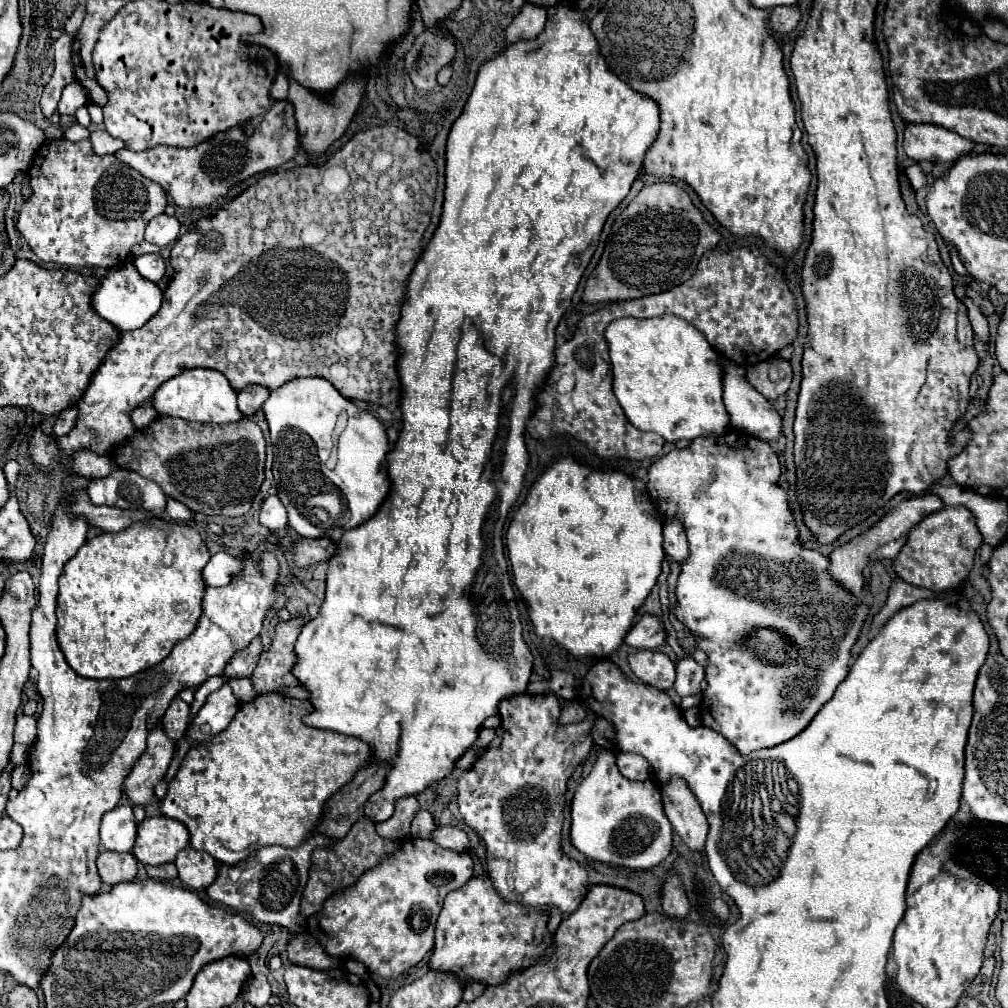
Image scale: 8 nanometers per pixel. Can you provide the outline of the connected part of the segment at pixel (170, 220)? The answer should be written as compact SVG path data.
M160 214L156 218L152 218L146 226L146 242L158 244L158 246L170 246L176 242L180 232L180 222L174 216L166 216Z

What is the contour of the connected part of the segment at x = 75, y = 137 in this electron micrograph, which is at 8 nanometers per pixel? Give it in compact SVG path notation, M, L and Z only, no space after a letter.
M74 124L74 126L70 126L70 128L64 132L64 138L70 138L72 142L80 142L80 140L88 138L88 134L90 134L90 130L88 130L86 126Z

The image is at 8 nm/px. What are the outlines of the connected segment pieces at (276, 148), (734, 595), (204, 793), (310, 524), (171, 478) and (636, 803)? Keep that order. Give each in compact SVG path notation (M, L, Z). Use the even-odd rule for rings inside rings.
M274 102L260 126L248 136L240 126L222 130L212 138L192 146L192 148L174 148L174 146L156 146L144 152L132 152L122 148L116 152L116 160L128 164L130 168L144 174L148 180L156 180L164 192L174 200L176 206L184 210L208 208L218 198L224 198L232 186L290 162L300 150L300 134L296 130L294 108L290 102Z
M730 429L722 436L708 436L708 438L695 438L688 448L684 450L676 450L670 452L666 456L660 456L650 468L648 468L648 494L650 500L656 504L656 510L664 516L664 518L676 518L682 522L686 536L688 536L688 544L690 544L690 556L688 562L682 564L682 572L678 578L678 588L676 588L676 596L678 596L678 604L676 604L676 616L686 624L686 628L696 634L702 636L700 648L708 654L708 668L706 668L706 680L708 680L708 688L704 690L702 696L702 704L700 704L700 714L702 714L702 724L720 732L726 740L730 740L740 754L750 754L754 750L762 750L762 748L770 748L770 746L778 746L790 738L794 738L798 732L802 732L808 722L816 716L816 712L832 698L834 690L838 688L838 684L846 678L848 674L848 658L850 658L850 648L854 646L862 622L868 614L868 608L852 598L844 588L840 588L826 572L828 568L828 558L822 556L820 552L814 550L804 550L802 546L798 546L798 530L794 526L792 520L792 512L786 500L784 490L776 484L780 476L780 462L776 452L766 444L760 442L758 438L746 436L742 432ZM754 628L774 628L784 632L796 646L798 646L798 658L796 660L786 660L780 666L768 666L768 662L756 658L754 654L742 650L742 640L746 638L746 634Z
M284 694L256 696L252 702L240 704L228 730L220 732L212 742L190 748L176 778L168 786L166 798L160 802L160 810L190 830L192 848L212 854L218 862L236 866L256 854L260 846L280 844L296 848L312 834L312 826L316 826L320 814L324 814L326 800L352 782L360 768L370 764L372 746L354 736L306 726L302 720L310 712L312 704L306 700L288 698Z
M304 376L304 378L294 378L294 380L288 380L284 386L278 386L276 390L270 390L270 398L264 402L262 406L264 414L266 414L266 422L270 426L270 440L272 440L272 452L274 452L274 466L272 466L272 474L274 474L274 480L278 484L278 498L282 500L282 504L286 506L288 510L288 526L302 538L328 538L332 542L338 542L340 536L350 530L350 528L356 528L360 526L364 520L368 520L376 510L378 506L382 504L382 500L386 498L388 494L388 476L386 476L386 452L390 450L390 444L388 444L388 438L386 438L386 430L384 426L380 424L378 418L374 418L370 412L364 412L360 408L356 408L348 398L344 398L328 380L320 378L320 376ZM350 512L350 518L344 520L344 514Z
M158 416L148 428L138 430L132 440L112 454L120 468L134 470L158 482L166 496L186 504L192 512L206 516L242 516L264 480L266 442L256 422L242 418L234 424L196 424L180 418Z
M596 746L596 764L592 772L582 780L574 798L572 798L572 826L570 826L572 844L588 858L604 864L624 866L632 870L648 870L660 864L672 850L672 824L664 814L660 788L652 780L634 782L620 774L616 766L616 756L602 746Z

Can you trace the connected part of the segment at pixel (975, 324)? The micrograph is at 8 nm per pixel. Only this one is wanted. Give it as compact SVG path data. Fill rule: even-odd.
M964 298L962 302L964 302L966 308L968 308L968 316L970 316L970 322L972 322L972 328L974 328L974 332L976 332L978 340L980 340L982 344L988 344L990 332L988 332L988 322L986 322L986 318L982 316L982 312L978 310L978 306L974 306L974 302L972 302L970 298Z

